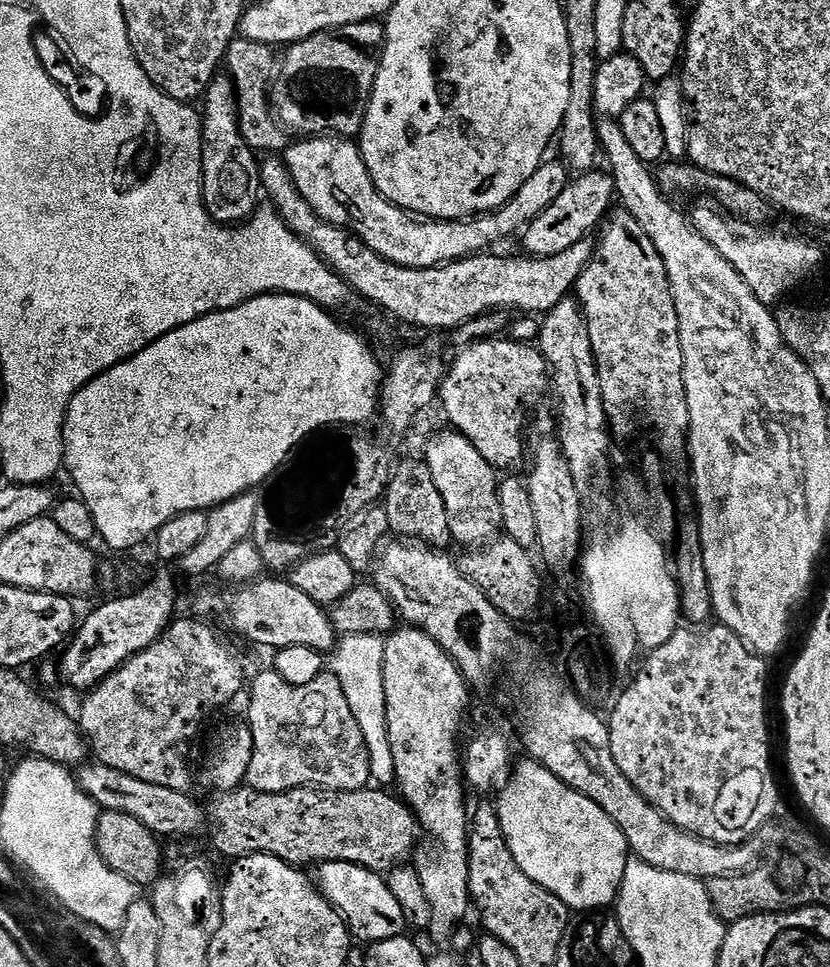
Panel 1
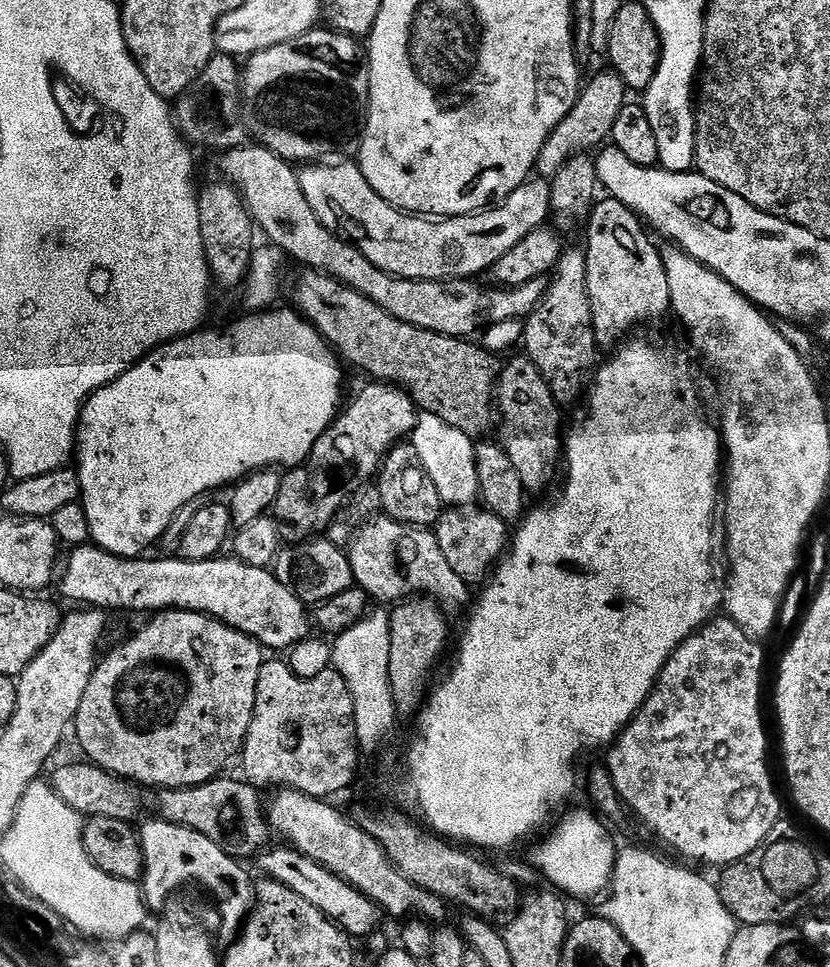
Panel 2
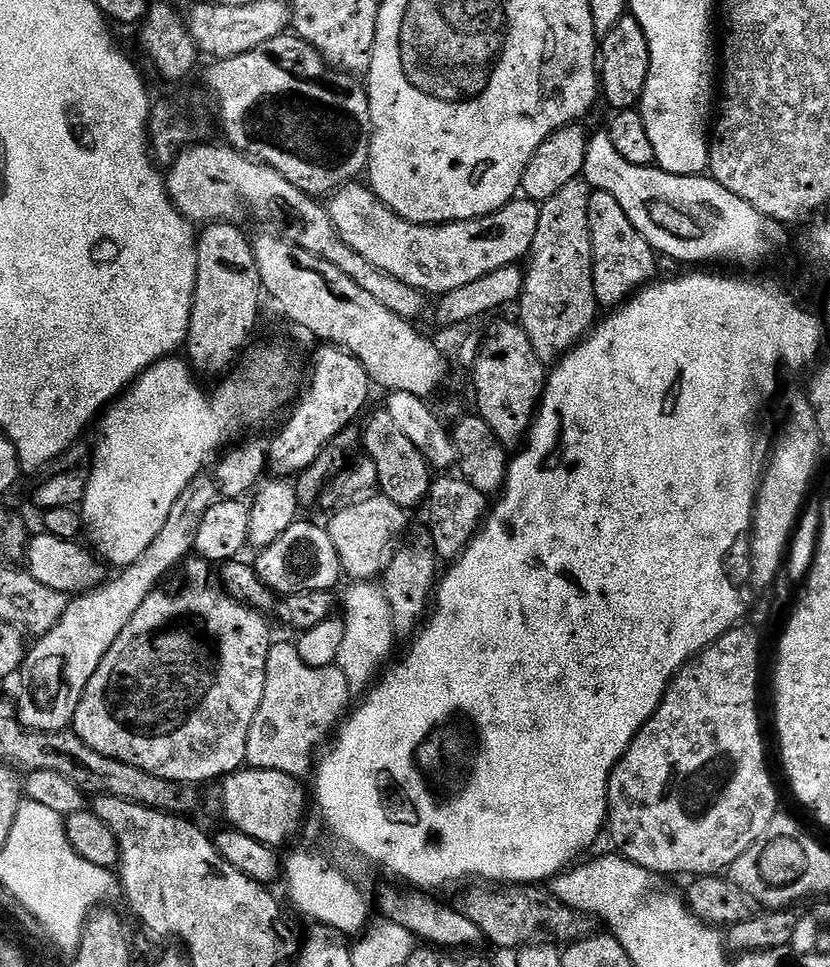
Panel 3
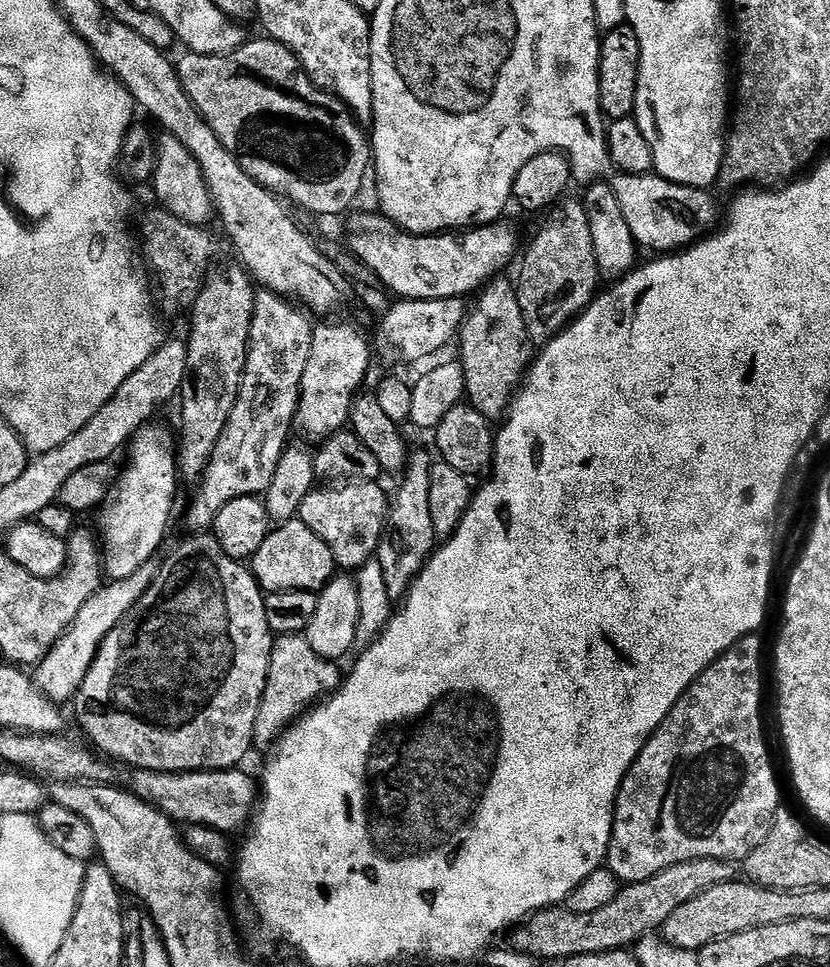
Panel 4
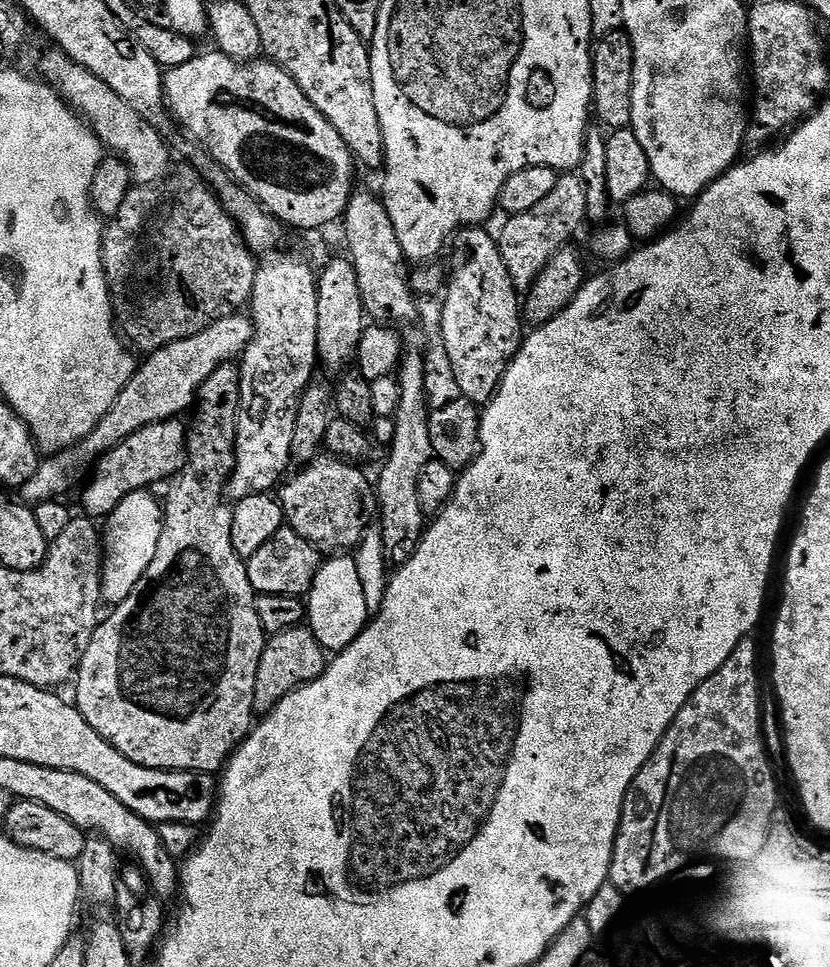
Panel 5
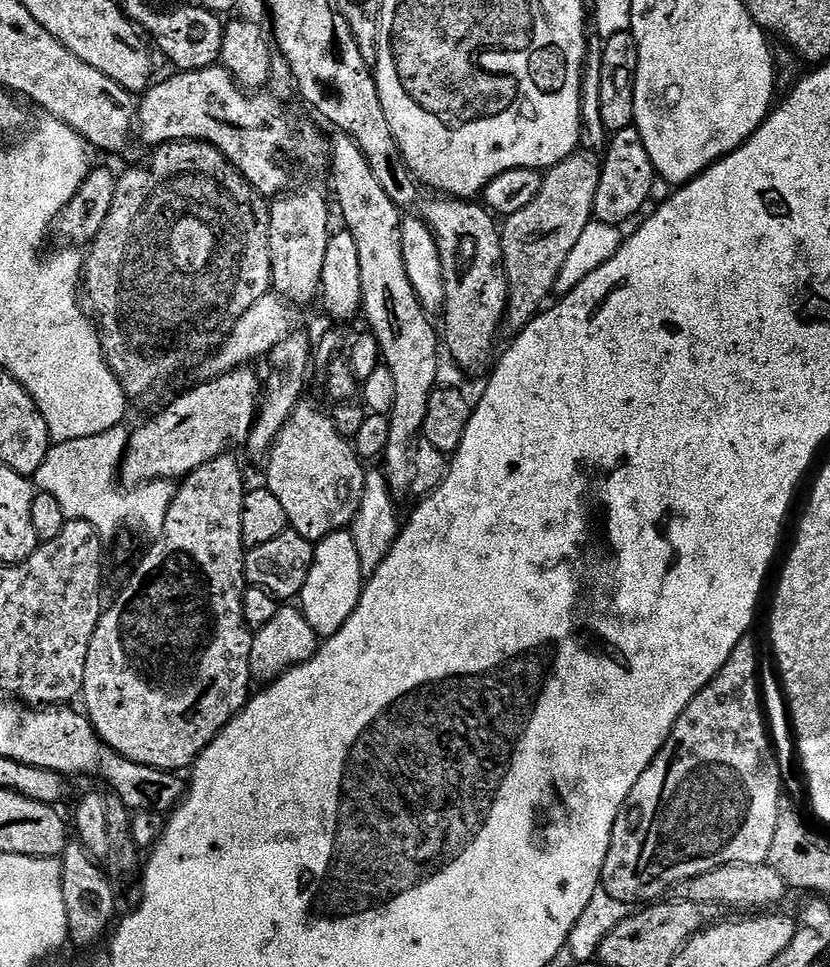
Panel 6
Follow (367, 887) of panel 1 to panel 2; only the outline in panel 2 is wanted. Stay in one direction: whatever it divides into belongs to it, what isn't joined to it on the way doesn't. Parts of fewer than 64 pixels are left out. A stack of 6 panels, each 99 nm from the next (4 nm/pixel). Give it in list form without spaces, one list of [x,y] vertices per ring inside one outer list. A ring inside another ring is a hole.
[[[272,846],[259,853],[260,868],[267,879],[282,882],[282,886],[294,890],[294,894],[306,898],[306,902],[310,902],[310,906],[318,906],[318,910],[322,910],[322,914],[326,914],[335,924],[339,924],[349,937],[368,936],[375,930],[376,923],[382,920],[382,913],[373,900],[366,898],[366,894],[354,890],[354,886],[350,886],[342,878],[338,878],[338,874],[334,874],[320,864],[315,864],[310,858],[306,858],[306,854],[296,851],[291,846],[283,847]]]

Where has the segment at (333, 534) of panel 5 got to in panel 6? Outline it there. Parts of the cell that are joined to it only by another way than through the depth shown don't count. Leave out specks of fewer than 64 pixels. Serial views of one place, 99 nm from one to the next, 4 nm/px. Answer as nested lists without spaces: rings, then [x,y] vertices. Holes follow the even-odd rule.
[[[301,402],[292,412],[288,425],[280,431],[272,444],[272,450],[266,457],[268,463],[268,481],[266,487],[274,498],[286,509],[288,527],[291,531],[302,534],[302,538],[319,542],[335,532],[343,532],[351,525],[352,519],[360,509],[360,499],[364,493],[366,468],[357,455],[353,441],[335,429],[331,415],[312,404]]]

